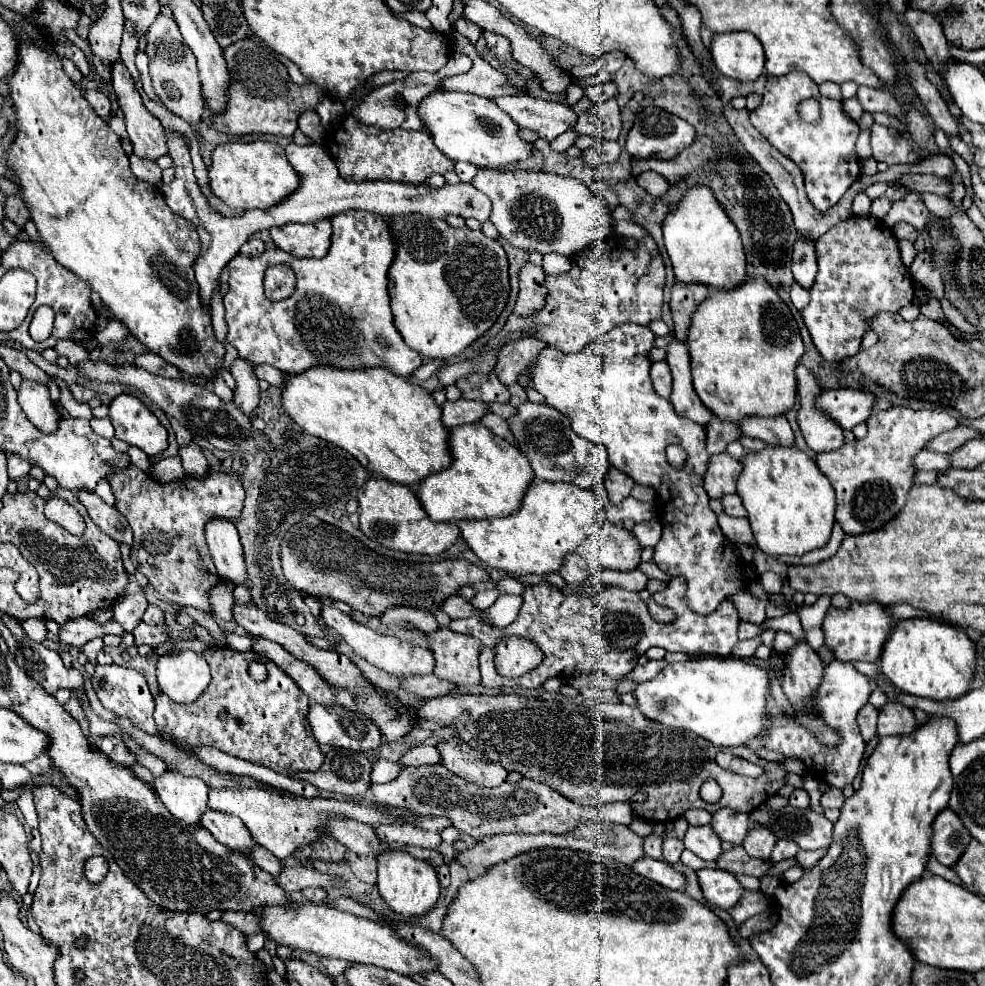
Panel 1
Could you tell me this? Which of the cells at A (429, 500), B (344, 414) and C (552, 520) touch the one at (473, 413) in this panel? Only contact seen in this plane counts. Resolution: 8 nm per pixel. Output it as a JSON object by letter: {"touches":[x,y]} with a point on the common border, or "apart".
{"A":{"touches":[463,423]},"B":{"touches":[441,419]},"C":"apart"}

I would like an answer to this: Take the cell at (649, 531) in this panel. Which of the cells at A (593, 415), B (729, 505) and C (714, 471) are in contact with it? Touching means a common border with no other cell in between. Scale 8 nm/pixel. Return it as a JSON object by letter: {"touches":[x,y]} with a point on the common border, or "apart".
{"A":{"touches":[662,528]},"B":"apart","C":"apart"}

